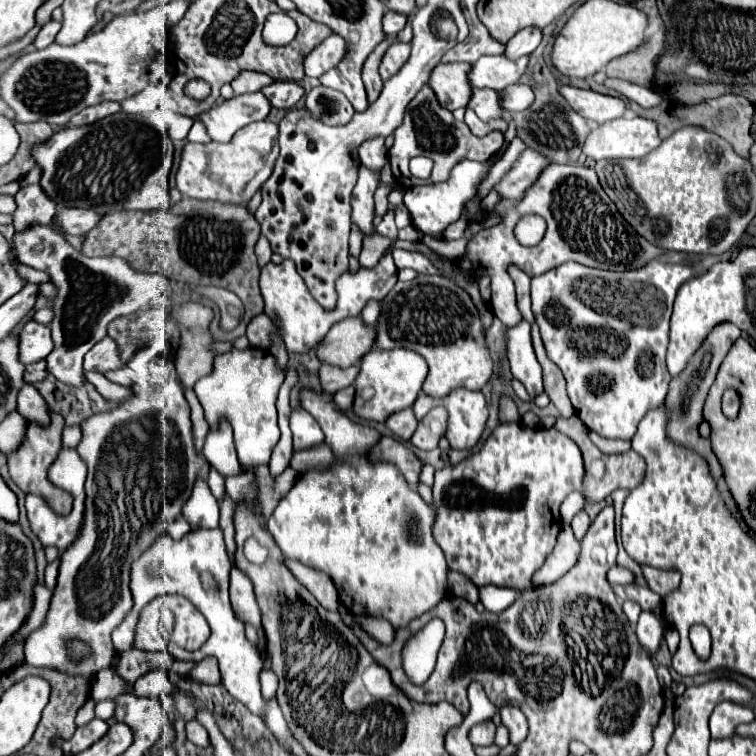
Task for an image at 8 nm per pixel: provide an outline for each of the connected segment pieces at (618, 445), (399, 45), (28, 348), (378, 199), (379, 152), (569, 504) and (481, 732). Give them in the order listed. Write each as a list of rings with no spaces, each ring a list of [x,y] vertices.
[[[588,431],[592,443],[602,451],[602,453],[622,453],[622,451],[628,451],[630,449],[630,441],[620,441],[620,439],[606,439],[606,437],[600,437],[598,433],[592,433]]]
[[[402,41],[392,43],[380,63],[382,79],[386,81],[388,77],[392,77],[400,69],[400,65],[404,65],[404,61],[408,61],[408,57],[410,57],[410,43],[402,43]]]
[[[28,321],[22,327],[18,341],[20,341],[20,361],[24,365],[46,359],[48,353],[52,351],[52,347],[54,347],[50,327],[36,323],[36,321]]]
[[[380,183],[378,191],[376,191],[376,195],[374,195],[374,203],[376,203],[374,215],[382,215],[382,213],[388,209],[388,193],[390,193],[390,189],[394,189],[394,185],[384,185],[384,183]]]
[[[374,137],[372,141],[364,141],[364,145],[360,145],[360,161],[370,169],[380,171],[388,161],[386,153],[388,151],[384,147],[384,137]]]
[[[572,493],[570,497],[566,497],[564,499],[564,503],[562,503],[562,507],[560,507],[560,511],[562,511],[562,523],[564,525],[568,525],[570,523],[570,519],[578,513],[578,511],[582,511],[582,507],[584,507],[584,497],[582,497],[582,493]]]
[[[482,721],[478,725],[474,725],[468,733],[470,741],[472,743],[484,743],[484,745],[492,745],[492,739],[494,739],[494,733],[496,733],[496,727],[492,721]]]

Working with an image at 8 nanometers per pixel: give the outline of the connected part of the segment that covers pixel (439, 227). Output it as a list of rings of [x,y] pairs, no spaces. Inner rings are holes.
[[[460,161],[450,175],[450,181],[438,183],[438,185],[420,185],[420,187],[412,187],[406,191],[404,195],[404,203],[412,215],[412,225],[422,231],[424,235],[432,235],[432,237],[440,237],[444,233],[444,229],[454,223],[466,201],[474,197],[476,185],[480,183],[480,179],[486,175],[488,171],[488,163],[478,163],[478,161]]]

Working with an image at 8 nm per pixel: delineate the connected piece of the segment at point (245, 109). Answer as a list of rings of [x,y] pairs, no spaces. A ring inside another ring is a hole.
[[[244,93],[244,95],[236,95],[220,105],[216,105],[214,109],[192,117],[194,121],[204,123],[204,127],[208,129],[208,135],[214,141],[230,141],[232,135],[246,127],[248,123],[254,121],[262,121],[268,117],[272,105],[270,101],[260,93]]]

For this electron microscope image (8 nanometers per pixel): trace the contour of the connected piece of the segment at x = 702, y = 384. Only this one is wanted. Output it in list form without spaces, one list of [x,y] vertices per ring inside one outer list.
[[[728,321],[716,325],[710,335],[704,339],[704,343],[700,345],[700,349],[690,357],[690,361],[684,367],[684,373],[680,373],[680,377],[672,377],[670,381],[670,389],[666,395],[664,405],[672,405],[672,413],[668,413],[668,437],[672,437],[674,441],[678,441],[678,445],[688,445],[688,449],[692,449],[694,453],[700,453],[700,457],[704,457],[704,461],[708,461],[710,473],[716,481],[722,479],[722,467],[716,459],[716,455],[712,453],[710,447],[710,439],[702,439],[698,435],[698,425],[702,423],[702,407],[704,407],[704,399],[708,395],[710,385],[716,379],[716,371],[720,367],[720,363],[724,361],[728,349],[732,347],[732,343],[740,337],[740,329]]]

